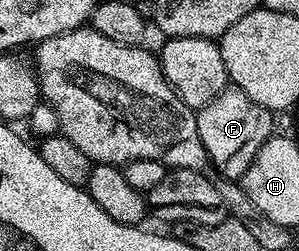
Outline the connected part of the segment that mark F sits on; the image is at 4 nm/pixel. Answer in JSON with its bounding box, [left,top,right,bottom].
[196,88,274,180]

